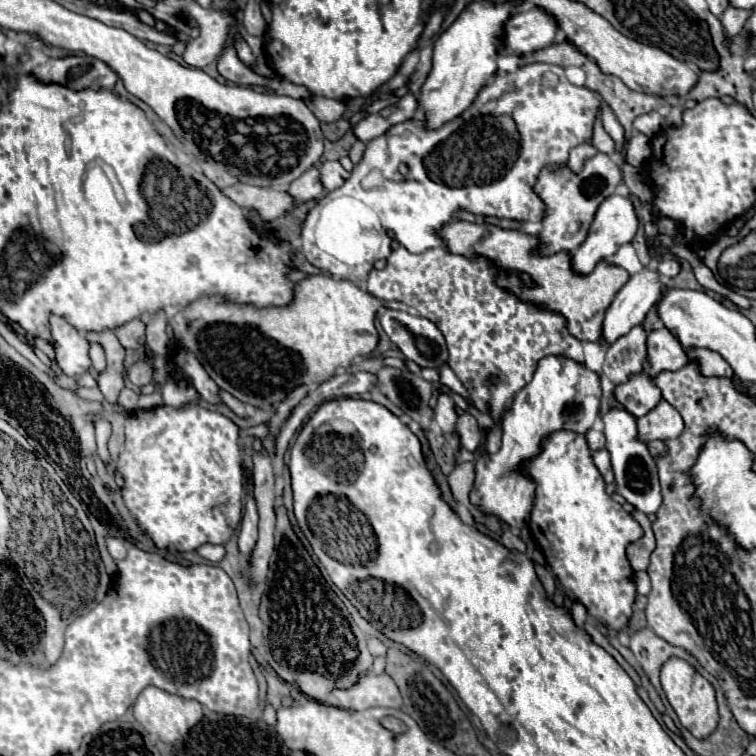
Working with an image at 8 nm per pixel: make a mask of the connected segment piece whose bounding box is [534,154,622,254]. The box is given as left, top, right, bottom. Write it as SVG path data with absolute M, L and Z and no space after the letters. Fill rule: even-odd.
M596 154L584 164L584 168L578 174L570 172L570 168L560 168L558 172L544 170L534 186L538 196L546 204L546 218L542 220L544 232L540 234L542 248L538 252L540 254L562 252L562 250L574 252L586 240L588 228L594 220L598 206L614 192L620 180L622 180L620 168L608 158L608 154Z

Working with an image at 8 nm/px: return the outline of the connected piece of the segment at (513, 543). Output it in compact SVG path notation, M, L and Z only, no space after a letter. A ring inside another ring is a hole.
M502 528L502 530L504 530L504 534L502 534L502 544L504 544L508 550L526 552L526 544L524 544L520 538L516 538L516 536L510 532L510 528Z

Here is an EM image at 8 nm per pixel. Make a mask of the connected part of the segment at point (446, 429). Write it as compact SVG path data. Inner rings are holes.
M440 394L438 396L438 404L434 408L436 412L436 422L438 426L442 428L444 436L450 436L452 430L454 430L454 424L456 424L456 410L454 410L454 400L450 394Z

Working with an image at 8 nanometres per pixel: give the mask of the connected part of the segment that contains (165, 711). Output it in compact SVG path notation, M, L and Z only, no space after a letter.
M148 686L144 688L134 702L134 718L152 734L156 734L162 742L178 742L182 740L204 716L202 704L198 700L186 700L174 694L168 694L160 688Z

